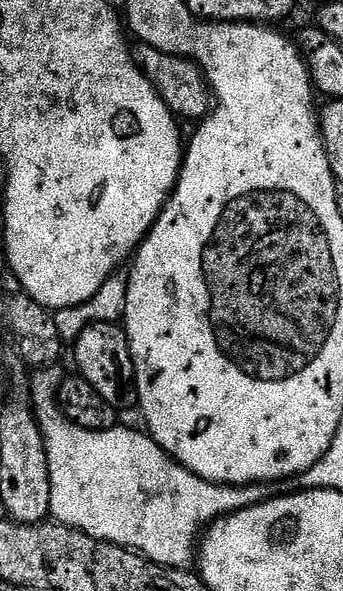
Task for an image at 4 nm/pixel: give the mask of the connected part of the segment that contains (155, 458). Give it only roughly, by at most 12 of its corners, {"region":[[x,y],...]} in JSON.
{"region":[[33,377],[51,517],[169,570],[264,500],[146,432],[89,431]]}

